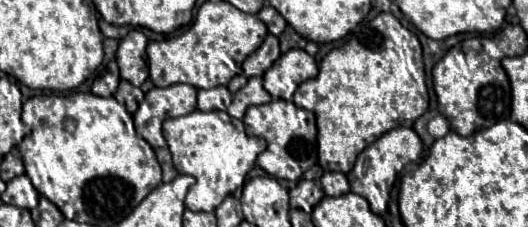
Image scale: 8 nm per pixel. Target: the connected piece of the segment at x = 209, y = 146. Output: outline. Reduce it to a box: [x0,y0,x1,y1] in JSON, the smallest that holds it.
[162,109,266,211]

